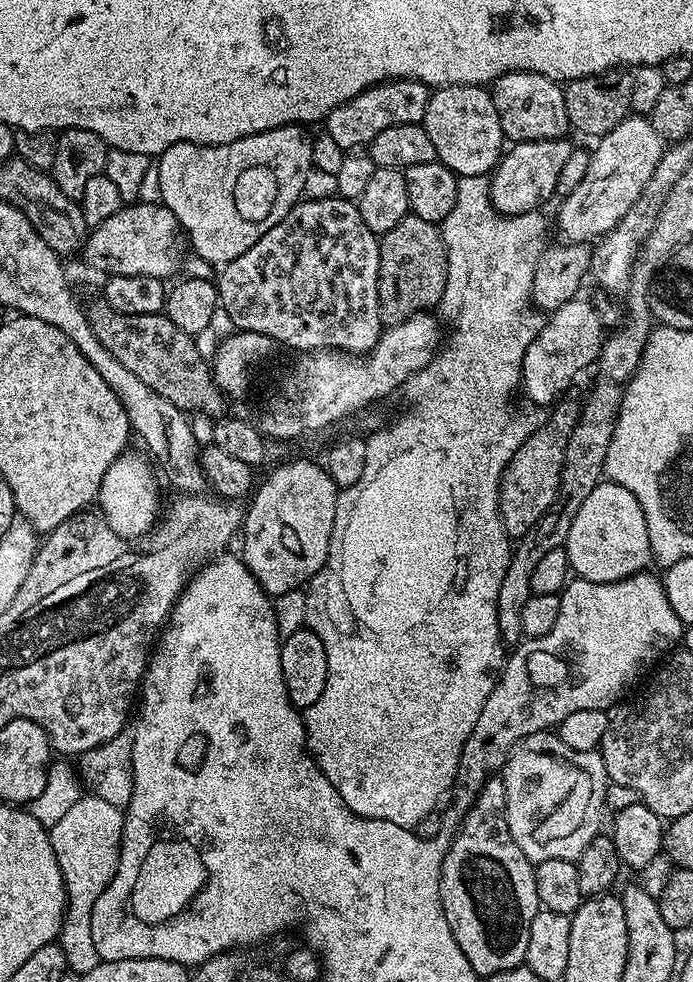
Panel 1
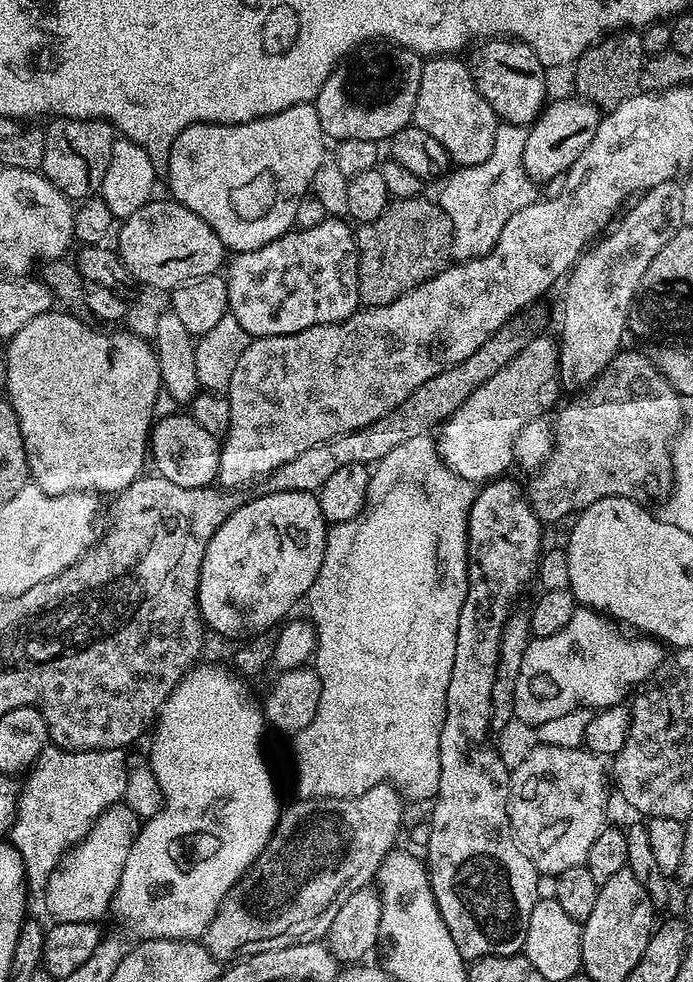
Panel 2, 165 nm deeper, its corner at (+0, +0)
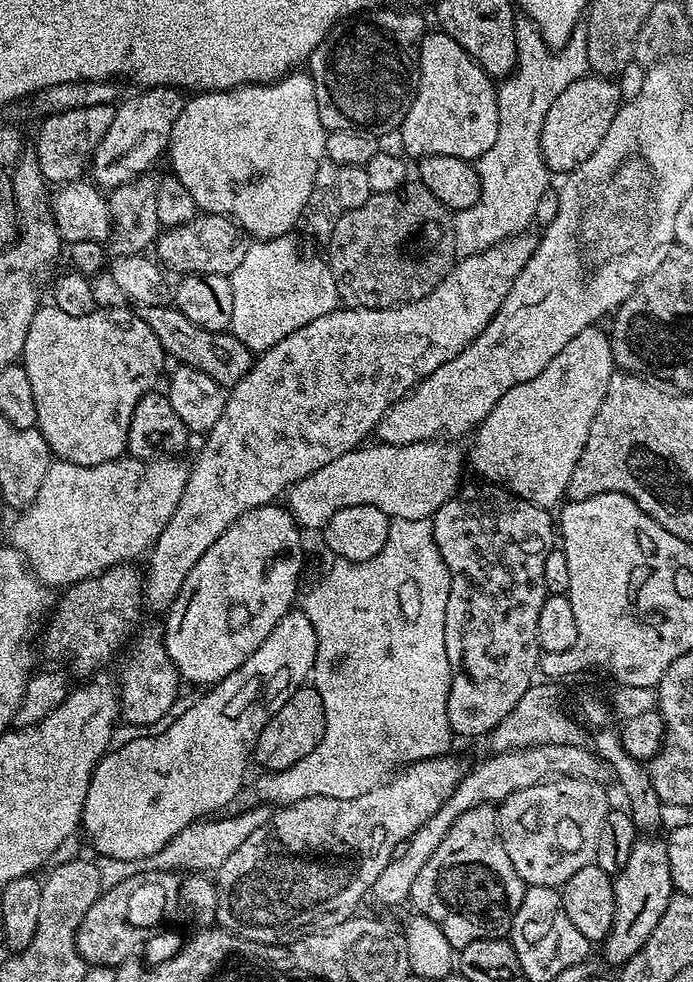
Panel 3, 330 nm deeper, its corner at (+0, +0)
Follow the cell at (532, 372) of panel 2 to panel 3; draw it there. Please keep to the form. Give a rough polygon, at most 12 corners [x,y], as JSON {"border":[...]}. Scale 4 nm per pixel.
{"border":[[372,442],[293,484],[304,530],[339,508],[428,520],[456,495],[452,444]]}

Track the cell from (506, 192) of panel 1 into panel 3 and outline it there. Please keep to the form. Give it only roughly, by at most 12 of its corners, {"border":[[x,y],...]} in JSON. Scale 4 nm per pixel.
{"border":[[589,74],[550,102],[540,135],[549,173],[598,150],[622,103]]}

